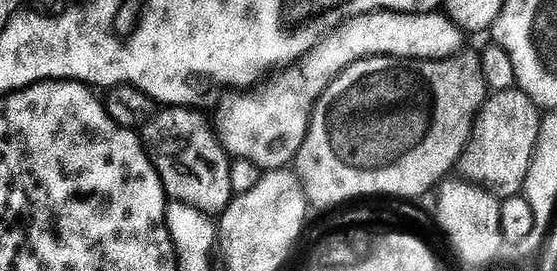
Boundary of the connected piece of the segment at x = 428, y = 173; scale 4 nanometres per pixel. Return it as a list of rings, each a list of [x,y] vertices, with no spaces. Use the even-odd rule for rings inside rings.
[[[469,50],[451,55],[448,58],[430,59],[420,63],[420,77],[429,83],[434,95],[435,106],[430,121],[430,128],[425,139],[405,154],[405,160],[409,161],[408,175],[422,187],[436,189],[458,167],[458,160],[467,149],[467,143],[471,139],[474,130],[474,118],[469,112],[469,106],[475,105],[475,98],[467,98],[467,94],[488,95],[485,84],[477,84],[475,78],[484,78],[482,74],[482,62],[478,51]],[[479,86],[486,86],[479,90]]]

